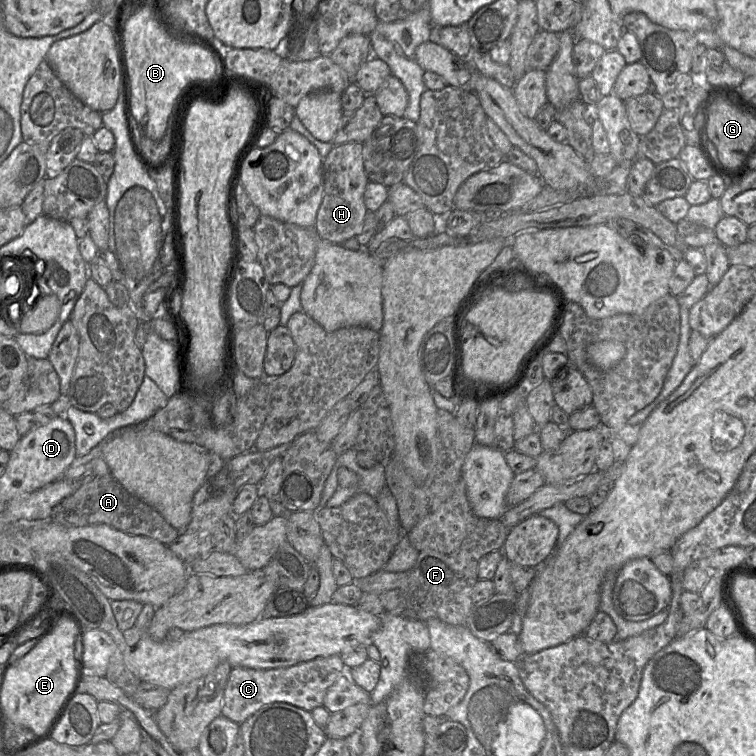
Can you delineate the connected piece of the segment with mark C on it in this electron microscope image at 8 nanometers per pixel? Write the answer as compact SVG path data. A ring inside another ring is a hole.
M341 655L316 657L290 667L274 669L232 668L224 691L221 714L241 724L265 705L286 702L311 712L322 706L327 689L342 675L346 666Z

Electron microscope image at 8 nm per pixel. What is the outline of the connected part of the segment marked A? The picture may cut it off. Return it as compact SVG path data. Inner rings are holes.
M111 474L96 476L81 485L63 500L50 517L51 521L66 527L106 524L127 534L153 538L170 545L180 535L154 508L131 495Z

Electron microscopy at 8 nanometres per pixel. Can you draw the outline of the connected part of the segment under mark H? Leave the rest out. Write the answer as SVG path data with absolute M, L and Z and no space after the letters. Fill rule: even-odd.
M358 142L335 145L323 160L324 195L315 222L315 230L321 240L342 244L362 231L367 212L364 192L369 182L364 170L362 149L362 143Z

